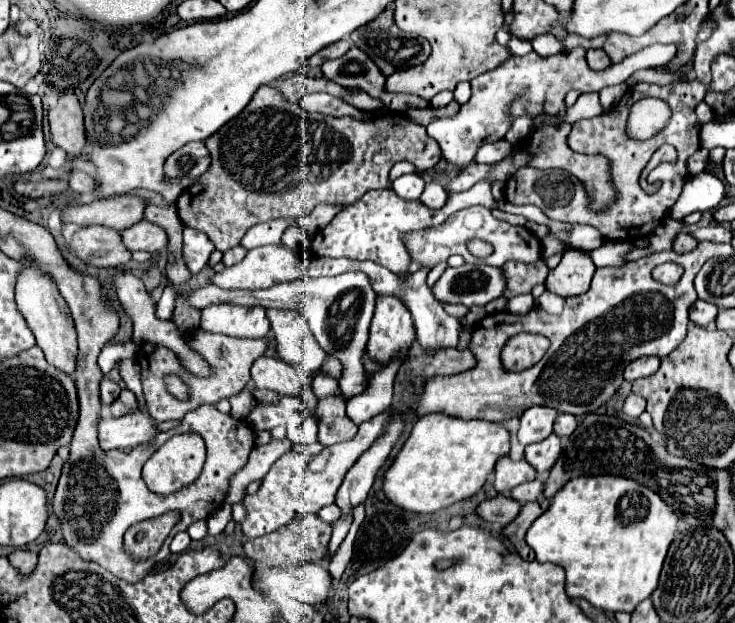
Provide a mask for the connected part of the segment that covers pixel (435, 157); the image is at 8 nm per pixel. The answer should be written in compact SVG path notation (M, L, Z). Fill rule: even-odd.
M262 86L256 96L250 100L248 108L240 112L240 116L232 118L220 132L212 134L206 142L206 148L212 156L210 168L176 200L178 216L184 226L196 228L204 232L216 250L226 252L238 246L246 234L246 230L260 222L270 222L274 218L292 218L300 220L308 216L318 204L352 204L364 192L374 188L390 188L390 170L396 162L406 160L412 162L418 170L430 170L440 160L440 146L428 136L426 128L410 122L404 114L388 112L384 116L376 116L372 120L354 120L354 118L334 118L324 114L308 114L298 102L290 102L284 94L274 86ZM248 158L248 166L256 172L244 180L244 162ZM252 192L264 192L268 198L278 196L278 202L272 200L256 200Z

